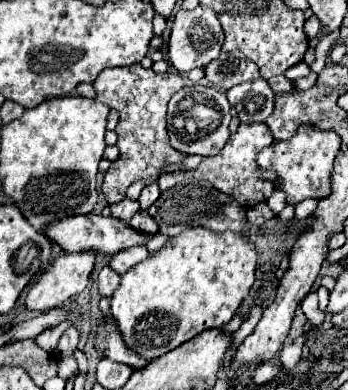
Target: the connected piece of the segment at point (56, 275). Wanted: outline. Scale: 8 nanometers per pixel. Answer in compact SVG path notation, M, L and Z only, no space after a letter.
M94 252L60 254L30 288L26 296L26 310L48 312L80 294L88 286L94 260Z

